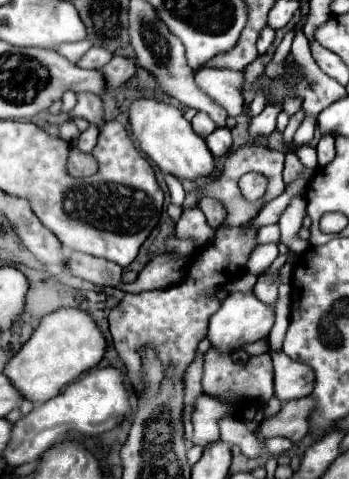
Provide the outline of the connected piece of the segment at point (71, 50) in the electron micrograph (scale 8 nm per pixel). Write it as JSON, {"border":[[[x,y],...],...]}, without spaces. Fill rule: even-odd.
{"border":[[[82,40],[82,42],[74,42],[74,44],[62,44],[58,48],[58,54],[62,54],[64,58],[68,58],[72,64],[78,62],[78,58],[82,58],[82,54],[86,54],[86,50],[92,46],[90,40]]]}

